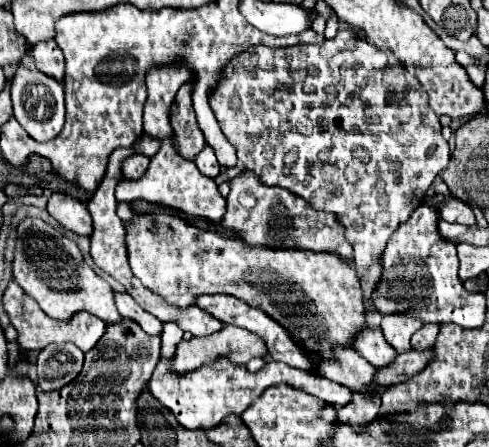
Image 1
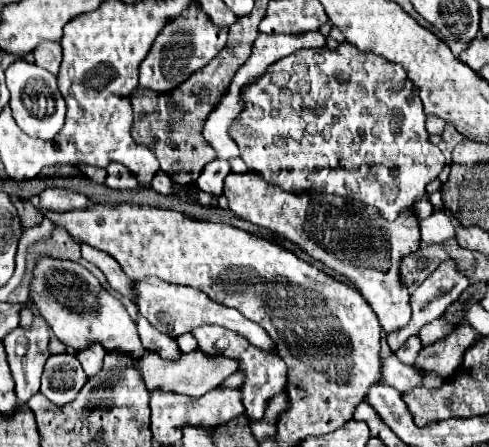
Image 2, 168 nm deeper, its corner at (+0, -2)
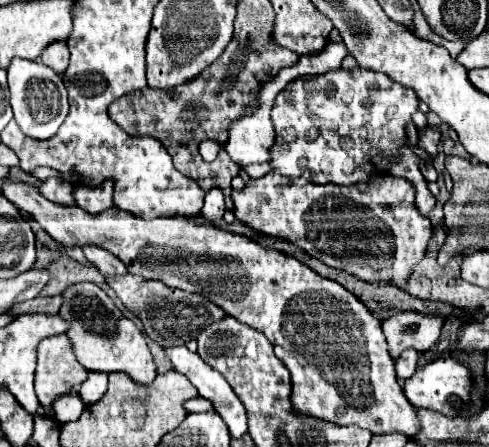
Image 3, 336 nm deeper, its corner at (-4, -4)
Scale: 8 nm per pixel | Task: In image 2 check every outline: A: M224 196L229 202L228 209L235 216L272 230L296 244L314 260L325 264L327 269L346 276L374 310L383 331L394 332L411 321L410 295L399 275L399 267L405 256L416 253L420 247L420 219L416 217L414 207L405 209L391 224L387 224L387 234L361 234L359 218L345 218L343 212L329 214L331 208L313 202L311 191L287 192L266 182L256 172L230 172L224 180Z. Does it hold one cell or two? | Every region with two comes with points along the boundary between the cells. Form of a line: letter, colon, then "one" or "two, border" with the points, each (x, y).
A: one

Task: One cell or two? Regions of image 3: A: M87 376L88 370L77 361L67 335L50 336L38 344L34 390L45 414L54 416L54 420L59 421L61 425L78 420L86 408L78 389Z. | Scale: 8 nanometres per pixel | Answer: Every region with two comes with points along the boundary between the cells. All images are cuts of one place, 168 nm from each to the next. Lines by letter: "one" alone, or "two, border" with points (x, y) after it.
A: two, border (77, 391), (72, 390), (57, 396), (51, 402), (52, 414)

